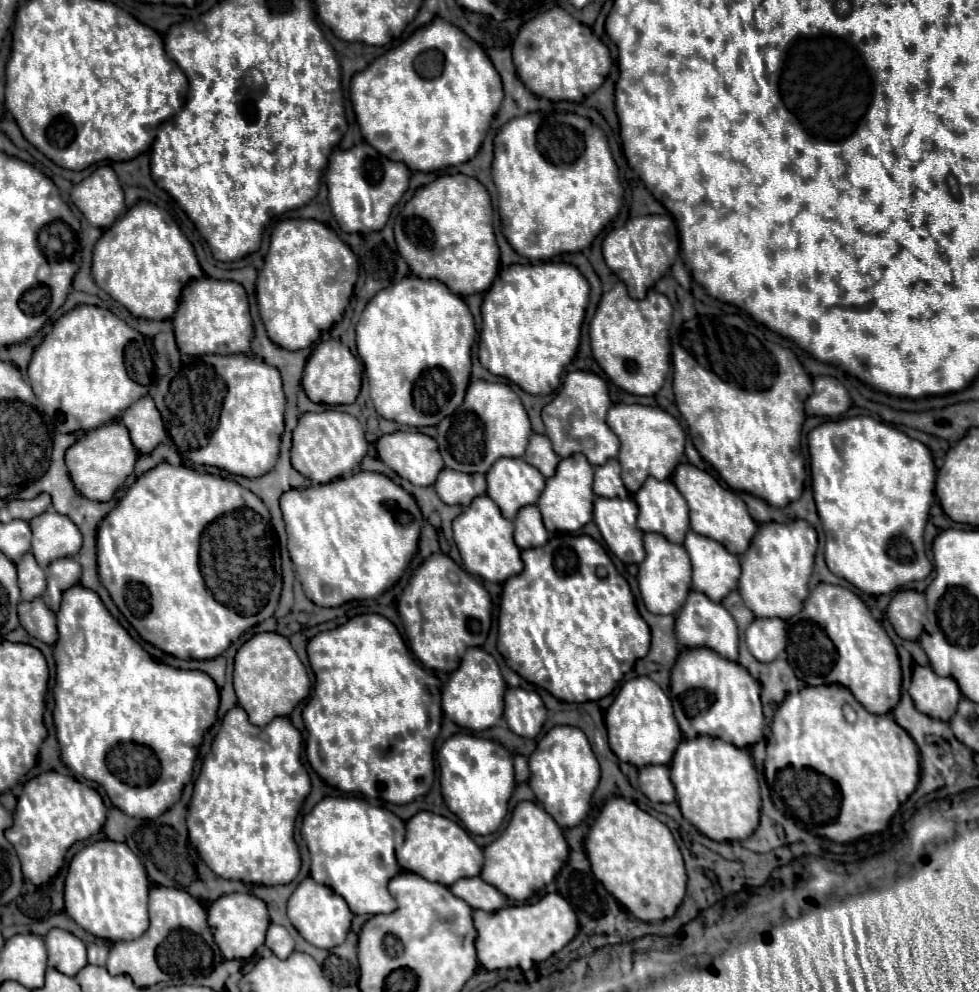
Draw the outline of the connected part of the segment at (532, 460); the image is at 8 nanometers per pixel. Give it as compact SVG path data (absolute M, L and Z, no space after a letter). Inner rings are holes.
M535 433L529 437L527 453L523 455L523 459L529 465L535 465L535 469L539 469L545 477L551 477L551 473L555 473L555 465L559 463L559 457L551 449L549 437L547 435L535 435Z

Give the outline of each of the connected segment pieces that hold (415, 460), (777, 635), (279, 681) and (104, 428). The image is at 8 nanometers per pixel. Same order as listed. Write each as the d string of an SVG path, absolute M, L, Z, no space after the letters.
M395 431L383 435L377 441L377 453L387 467L413 485L433 485L439 469L443 469L435 439L423 433Z
M755 619L745 633L751 655L763 663L777 659L785 651L785 621L783 619Z
M257 633L235 655L233 685L249 721L263 727L275 717L291 715L295 705L307 697L311 681L287 637L279 633Z
M111 421L101 425L99 429L87 431L77 443L73 443L65 453L65 463L73 485L91 501L109 501L113 493L125 483L125 479L133 473L133 465L139 453L131 445L127 427L119 421Z

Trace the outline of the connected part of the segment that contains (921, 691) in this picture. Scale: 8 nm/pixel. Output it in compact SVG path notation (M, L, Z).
M921 665L913 669L909 695L913 697L915 707L921 713L941 721L949 721L949 717L953 717L961 699L959 685L953 677L939 677L933 673L931 667Z

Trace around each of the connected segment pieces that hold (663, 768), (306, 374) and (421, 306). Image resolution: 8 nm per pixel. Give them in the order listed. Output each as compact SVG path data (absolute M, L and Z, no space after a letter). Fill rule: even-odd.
M647 765L639 771L639 787L647 799L657 803L673 803L675 789L669 779L667 765Z
M327 339L315 345L311 357L307 359L305 371L303 371L303 391L313 403L325 403L325 405L343 405L353 403L359 389L361 389L361 363L353 357L353 353L337 339Z
M407 275L399 283L381 289L367 303L357 323L357 353L365 365L375 411L385 419L409 427L437 425L463 403L471 375L473 341L475 323L467 303L459 295L451 293L441 281L425 281L415 275Z

